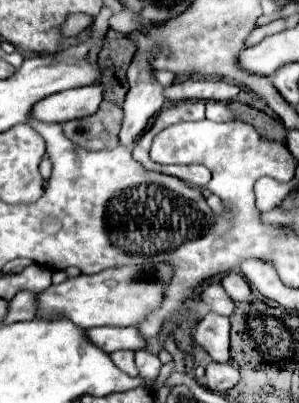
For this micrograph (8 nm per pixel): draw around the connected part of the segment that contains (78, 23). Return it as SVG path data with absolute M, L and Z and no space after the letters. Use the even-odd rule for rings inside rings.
M70 16L70 18L66 20L66 24L62 26L62 36L64 36L64 38L78 36L88 24L90 24L90 20L88 20L86 16Z

